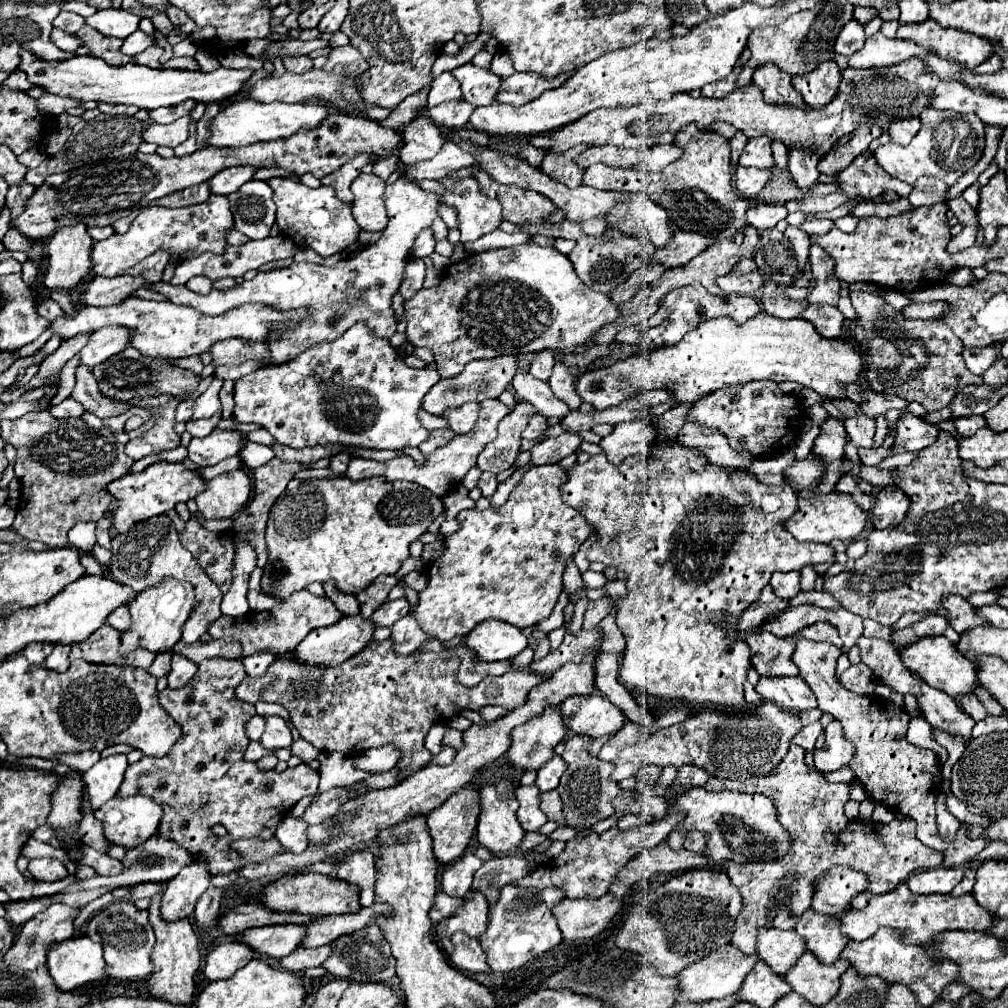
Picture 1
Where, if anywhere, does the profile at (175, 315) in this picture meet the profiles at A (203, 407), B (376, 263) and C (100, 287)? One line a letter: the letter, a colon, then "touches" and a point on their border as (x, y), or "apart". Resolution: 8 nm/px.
A: apart
B: touches (244, 304)
C: touches (104, 306)

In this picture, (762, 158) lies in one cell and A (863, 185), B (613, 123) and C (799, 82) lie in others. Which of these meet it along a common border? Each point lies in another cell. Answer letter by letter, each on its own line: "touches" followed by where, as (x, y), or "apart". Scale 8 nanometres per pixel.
A: apart
B: touches (762, 135)
C: apart

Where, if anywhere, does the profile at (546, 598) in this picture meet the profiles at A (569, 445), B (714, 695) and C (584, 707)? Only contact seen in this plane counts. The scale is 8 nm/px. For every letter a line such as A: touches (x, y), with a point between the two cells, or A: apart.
A: touches (545, 464)
B: touches (573, 506)
C: apart

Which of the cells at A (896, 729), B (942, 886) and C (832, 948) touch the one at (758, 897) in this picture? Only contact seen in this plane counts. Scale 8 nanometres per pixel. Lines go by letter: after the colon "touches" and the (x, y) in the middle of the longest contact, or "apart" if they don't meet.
A: touches (926, 844)
B: touches (922, 870)
C: touches (800, 916)

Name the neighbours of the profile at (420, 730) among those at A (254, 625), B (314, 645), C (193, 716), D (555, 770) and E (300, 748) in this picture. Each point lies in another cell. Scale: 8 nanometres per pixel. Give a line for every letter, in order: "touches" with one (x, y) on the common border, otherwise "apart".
A: touches (283, 656)
B: touches (336, 664)
C: touches (237, 697)
D: apart
E: touches (311, 744)

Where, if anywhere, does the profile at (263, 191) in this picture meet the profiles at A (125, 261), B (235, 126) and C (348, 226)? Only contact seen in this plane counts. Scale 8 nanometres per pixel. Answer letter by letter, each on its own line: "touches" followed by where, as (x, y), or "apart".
A: touches (231, 210)
B: apart
C: touches (273, 200)

